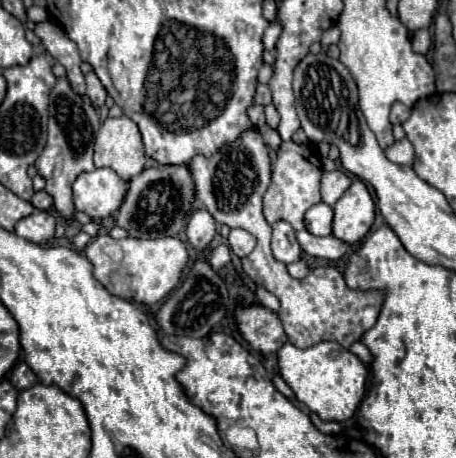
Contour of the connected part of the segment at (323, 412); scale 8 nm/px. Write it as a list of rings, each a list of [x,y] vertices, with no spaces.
[[[286,342],[278,350],[278,366],[286,384],[292,388],[296,400],[324,422],[344,422],[352,418],[366,392],[366,366],[346,348],[336,342],[320,342],[312,348],[300,350]]]

